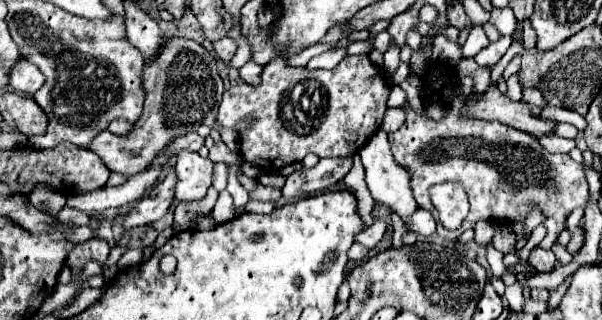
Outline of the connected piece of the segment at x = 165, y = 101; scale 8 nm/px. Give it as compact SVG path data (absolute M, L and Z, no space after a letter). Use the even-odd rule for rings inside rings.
M183 37L167 41L163 53L159 53L153 63L145 65L143 87L145 111L143 117L135 123L135 133L131 137L115 137L109 131L101 131L89 145L89 149L97 153L113 173L131 177L141 171L147 171L155 155L159 155L171 139L189 131L197 131L203 123L211 129L219 129L225 145L231 151L239 153L239 137L235 129L221 129L221 125L217 125L217 111L225 89L217 73L215 57L203 45Z

